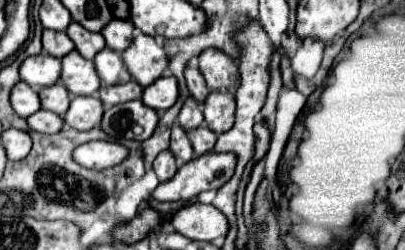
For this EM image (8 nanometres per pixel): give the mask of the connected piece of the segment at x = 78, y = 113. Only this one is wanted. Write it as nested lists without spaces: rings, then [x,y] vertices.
[[[73,96],[63,122],[75,130],[91,130],[99,126],[99,116],[103,116],[103,104],[99,104],[99,98]]]

